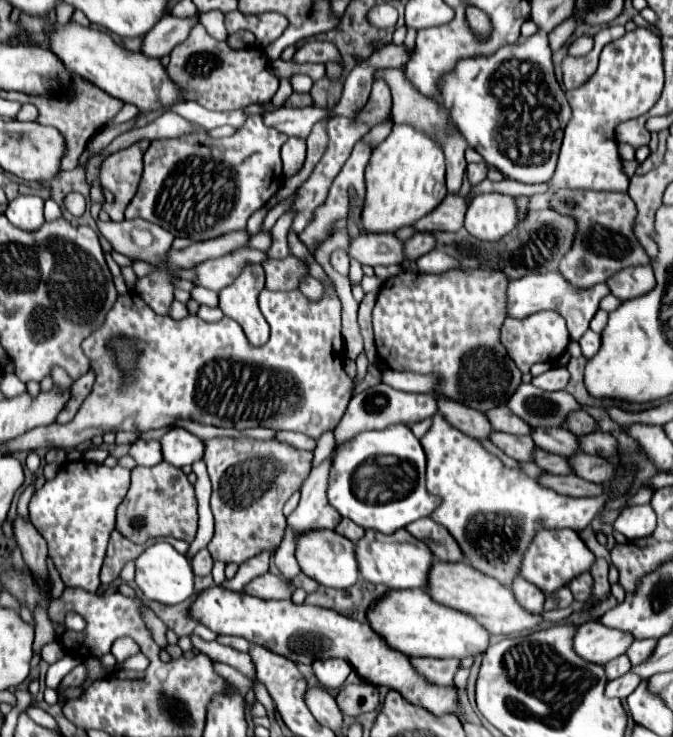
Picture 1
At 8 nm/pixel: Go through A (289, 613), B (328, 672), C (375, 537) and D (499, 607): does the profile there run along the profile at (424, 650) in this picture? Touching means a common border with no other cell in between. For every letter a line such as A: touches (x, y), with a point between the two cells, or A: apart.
A: touches (387, 642)
B: apart
C: touches (407, 588)
D: touches (460, 611)

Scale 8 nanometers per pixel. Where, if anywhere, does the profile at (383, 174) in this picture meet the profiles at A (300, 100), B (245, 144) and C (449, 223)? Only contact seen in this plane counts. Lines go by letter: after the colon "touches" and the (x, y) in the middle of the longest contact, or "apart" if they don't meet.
A: apart
B: apart
C: touches (431, 210)

